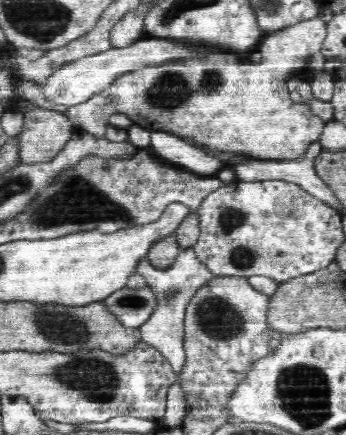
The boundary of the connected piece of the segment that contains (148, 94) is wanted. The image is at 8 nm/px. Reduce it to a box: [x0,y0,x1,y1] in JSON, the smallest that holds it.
[19,19,329,164]

